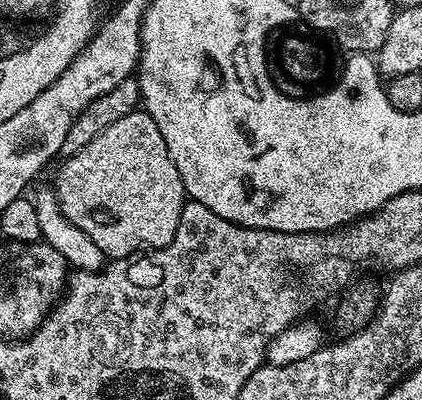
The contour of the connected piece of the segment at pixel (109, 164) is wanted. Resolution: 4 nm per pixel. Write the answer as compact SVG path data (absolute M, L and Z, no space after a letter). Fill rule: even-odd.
M142 109L132 111L63 162L54 184L60 212L109 260L159 251L174 241L186 196L154 117Z

